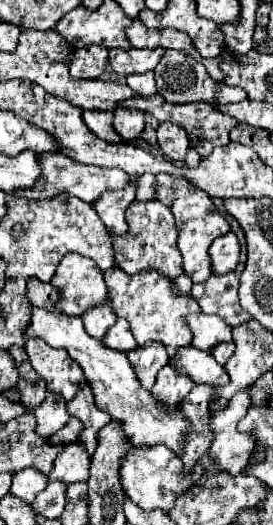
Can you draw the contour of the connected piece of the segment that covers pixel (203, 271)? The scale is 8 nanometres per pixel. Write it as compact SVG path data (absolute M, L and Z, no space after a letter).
M167 174L155 176L155 198L159 202L163 202L175 216L175 226L179 230L177 246L183 256L185 274L189 274L193 282L207 280L211 276L209 246L213 244L215 238L227 234L231 230L227 218L203 190L191 188L191 184L187 184L185 180L175 180L175 176L167 176Z

